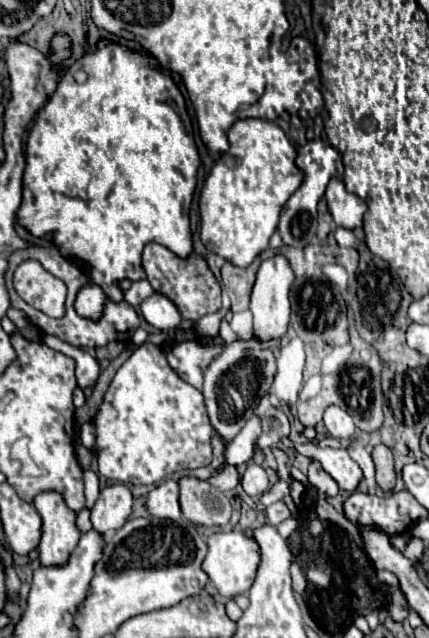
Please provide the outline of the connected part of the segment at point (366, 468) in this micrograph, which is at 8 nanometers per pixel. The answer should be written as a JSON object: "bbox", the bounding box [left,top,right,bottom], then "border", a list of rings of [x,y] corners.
{"bbox":[349,439,375,479],"border":[[[353,439],[351,441],[351,445],[349,445],[349,455],[351,455],[351,459],[353,461],[357,461],[359,463],[359,467],[363,469],[363,477],[365,479],[371,479],[371,477],[375,477],[375,465],[373,465],[373,459],[371,459],[371,455],[369,455],[369,451],[357,441],[357,439]]]}

